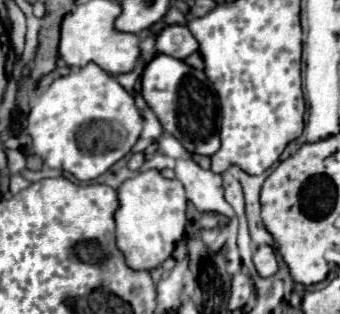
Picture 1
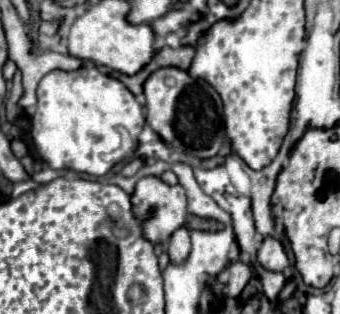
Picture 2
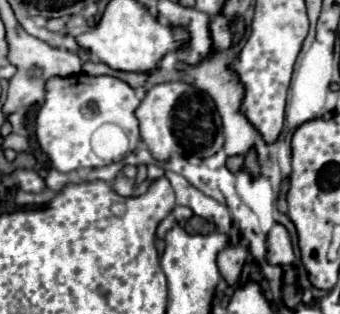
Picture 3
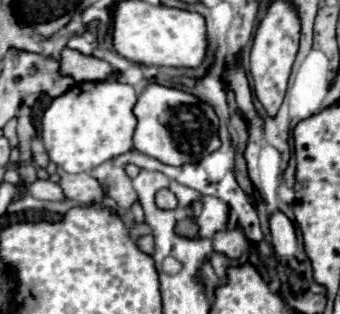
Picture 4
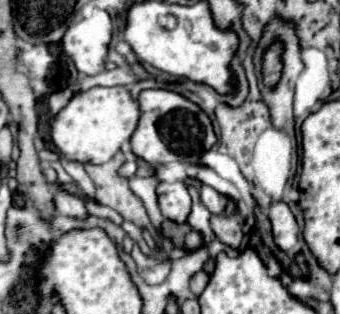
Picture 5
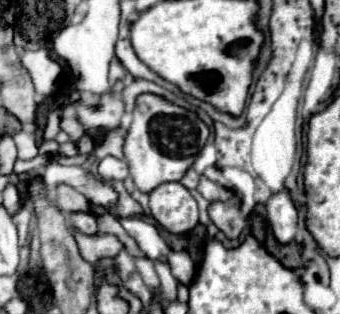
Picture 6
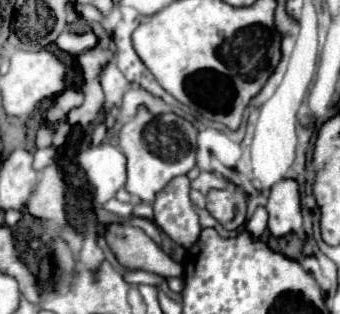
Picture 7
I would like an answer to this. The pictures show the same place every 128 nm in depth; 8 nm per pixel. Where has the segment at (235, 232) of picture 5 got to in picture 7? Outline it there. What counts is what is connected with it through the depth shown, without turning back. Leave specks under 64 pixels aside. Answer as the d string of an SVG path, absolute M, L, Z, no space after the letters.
M210 190L206 210L226 230L236 230L246 222L246 194L242 190Z

